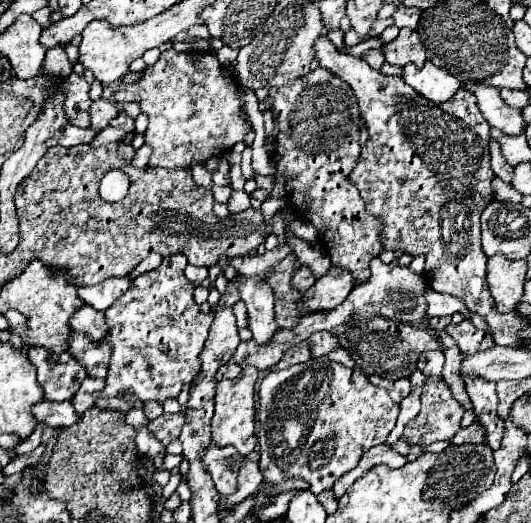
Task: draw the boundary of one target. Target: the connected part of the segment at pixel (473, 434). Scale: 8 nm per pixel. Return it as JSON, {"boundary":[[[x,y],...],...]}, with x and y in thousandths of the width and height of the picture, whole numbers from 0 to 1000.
{"boundary":[[[889,809],[881,816],[870,816],[851,839],[851,851],[874,851],[874,847],[911,847],[911,816],[900,816],[900,809]]]}

